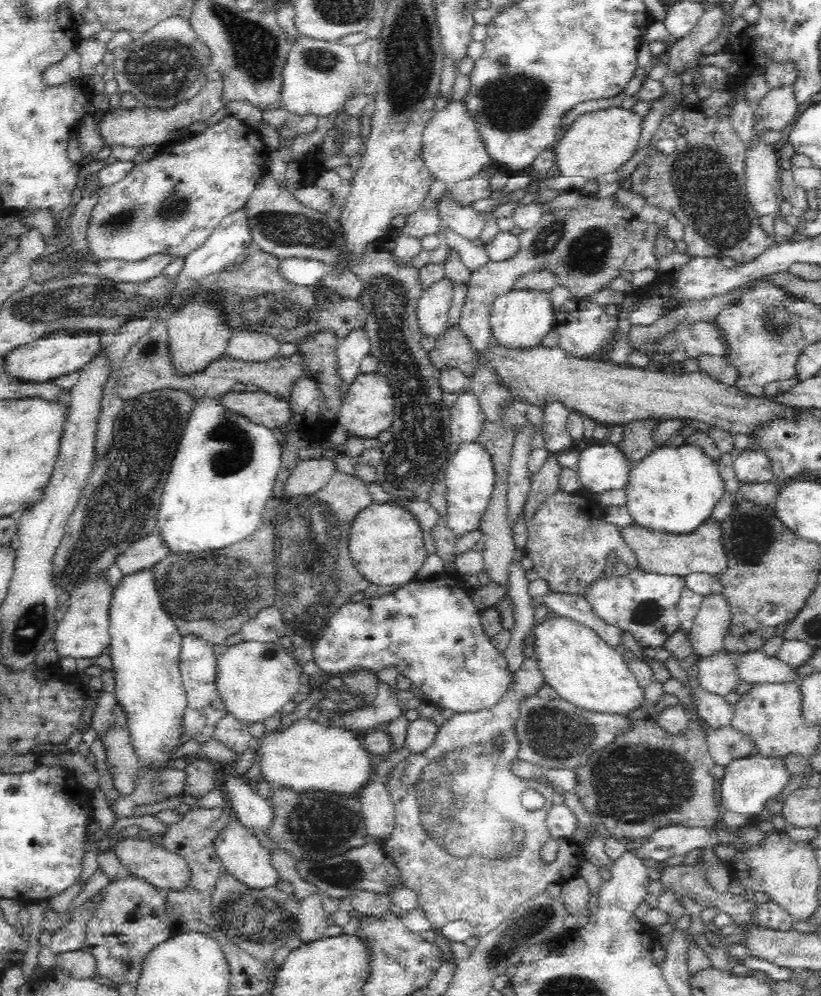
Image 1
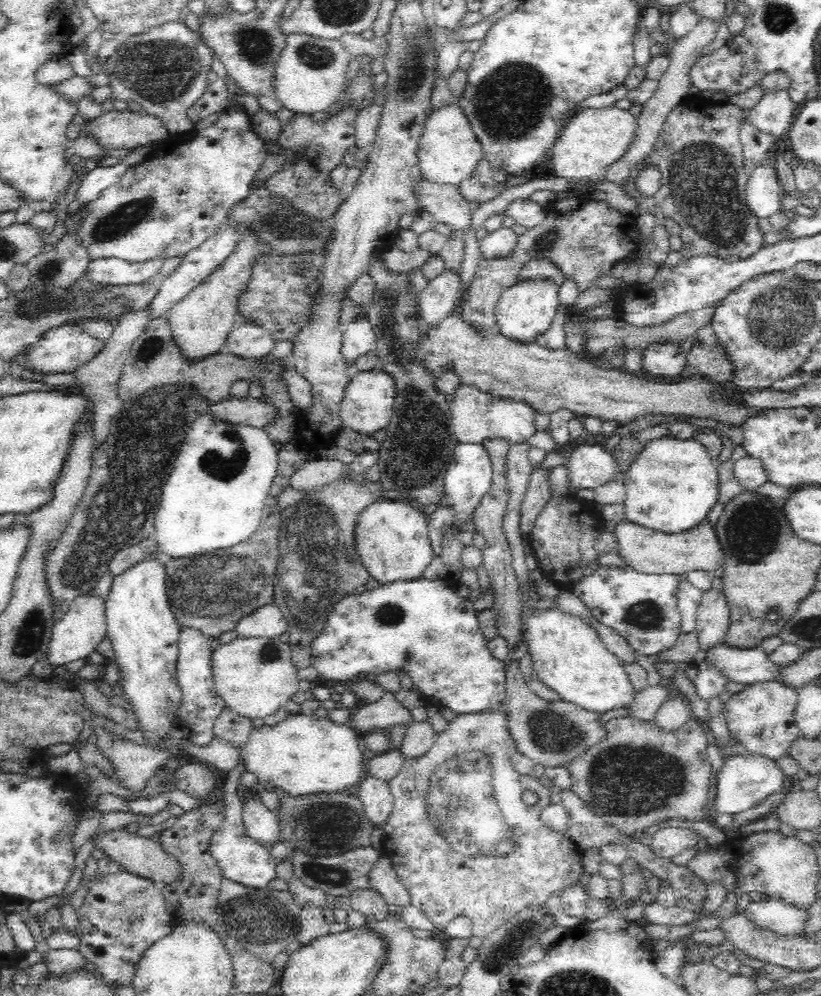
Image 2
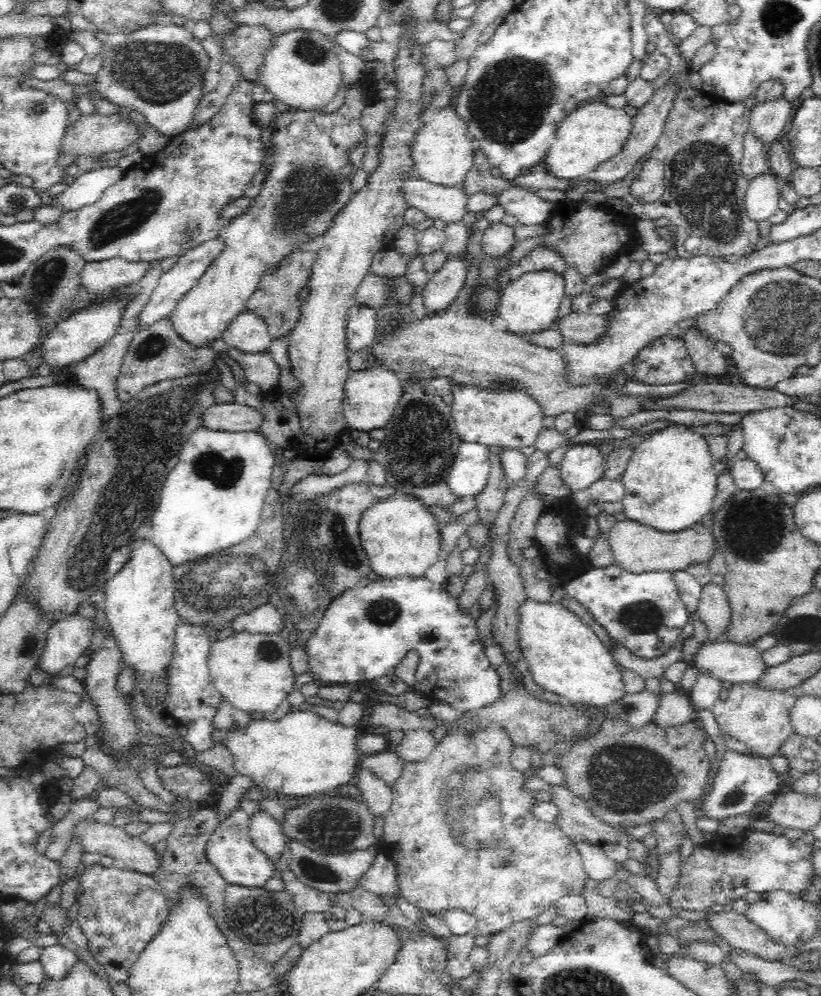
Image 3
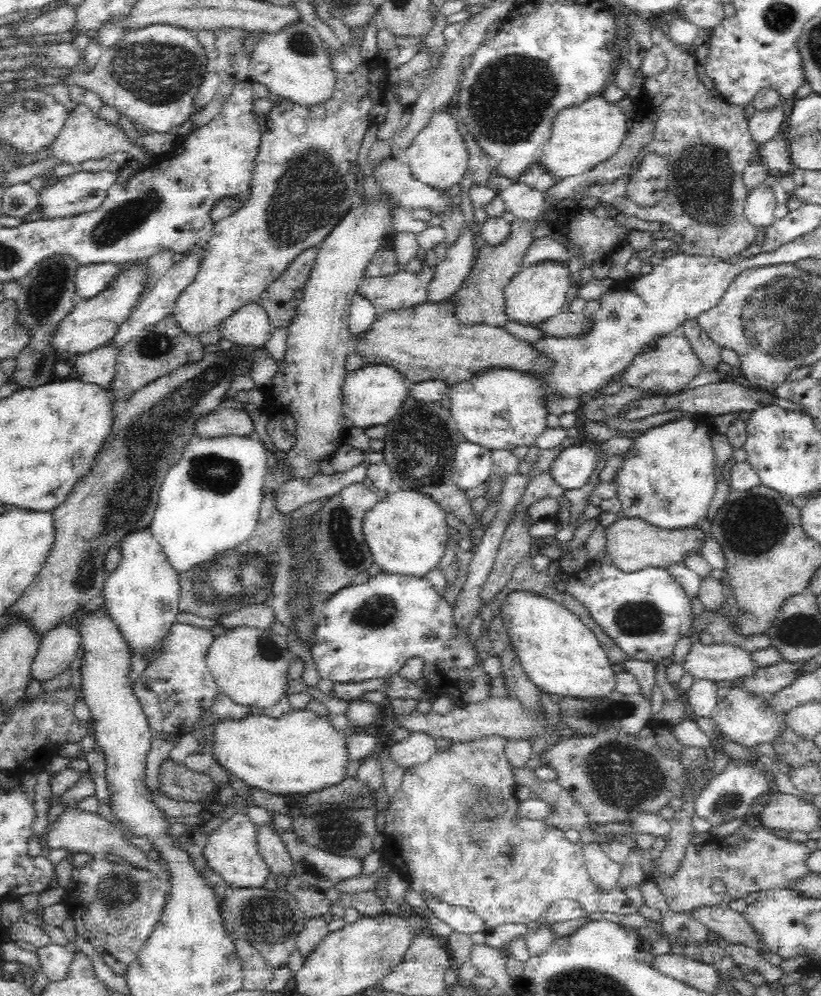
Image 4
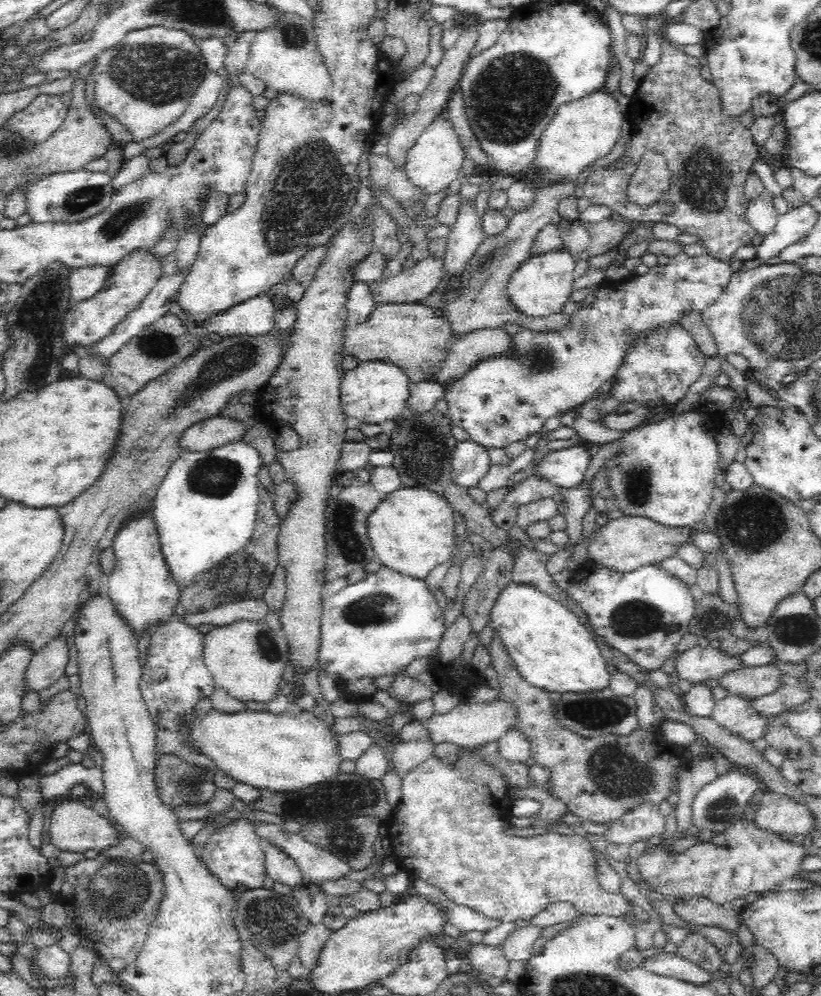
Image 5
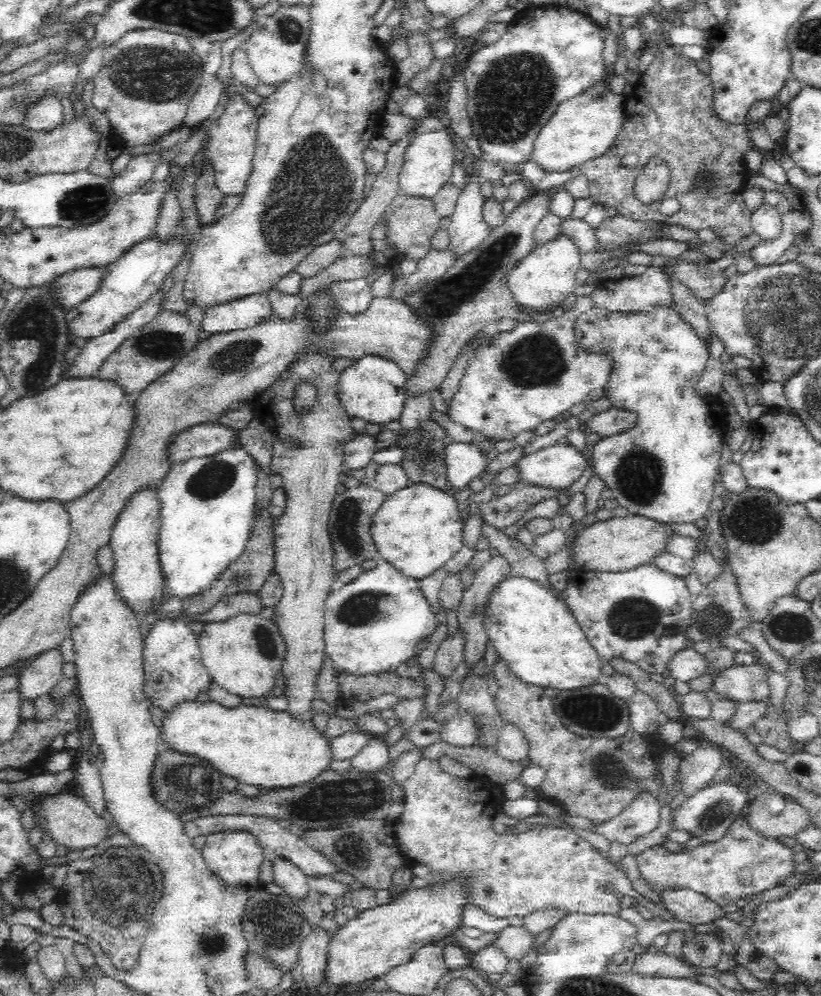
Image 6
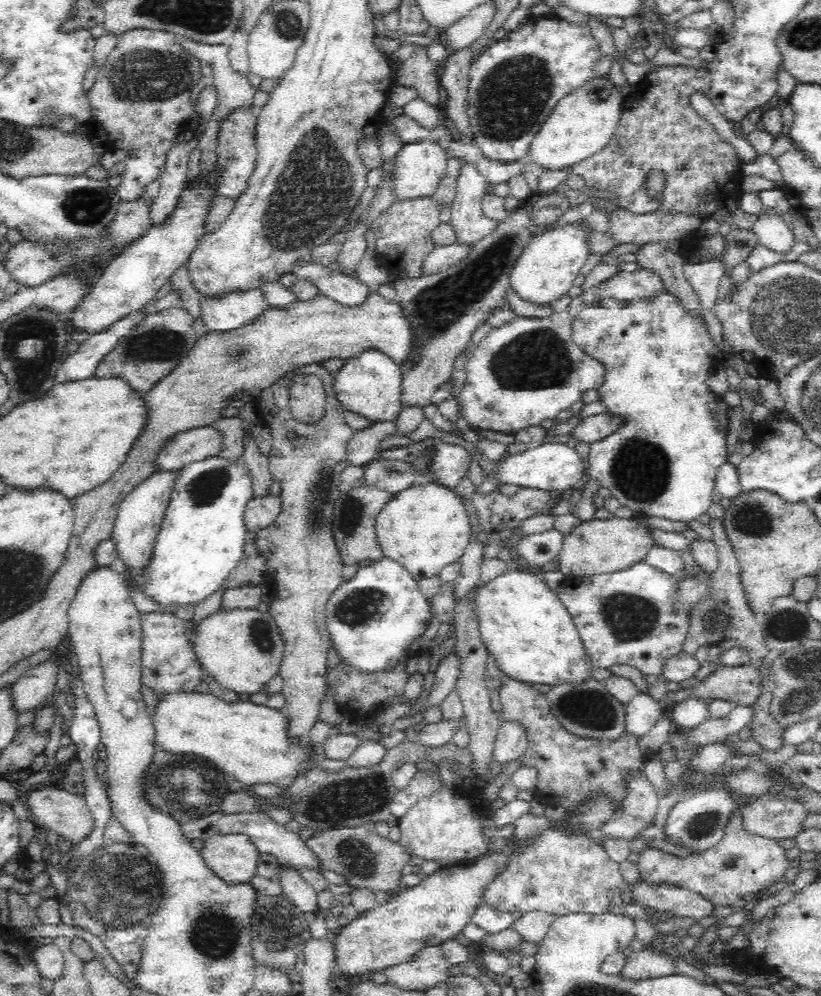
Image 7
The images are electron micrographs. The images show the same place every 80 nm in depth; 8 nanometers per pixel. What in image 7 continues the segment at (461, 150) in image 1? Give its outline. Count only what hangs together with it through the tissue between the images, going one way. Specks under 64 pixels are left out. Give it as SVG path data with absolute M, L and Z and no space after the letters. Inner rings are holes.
M422 138L416 142L404 144L397 154L396 171L393 173L394 191L401 200L432 197L442 180L446 179L449 152L442 144L432 138Z

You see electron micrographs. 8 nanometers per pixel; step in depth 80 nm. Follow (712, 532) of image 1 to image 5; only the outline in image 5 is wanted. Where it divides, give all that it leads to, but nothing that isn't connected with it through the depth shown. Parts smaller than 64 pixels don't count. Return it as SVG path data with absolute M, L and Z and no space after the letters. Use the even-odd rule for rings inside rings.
M640 516L609 519L604 526L594 529L588 544L588 558L598 565L618 572L634 572L641 566L660 565L666 558L676 557L680 546L692 543L692 530L671 528Z

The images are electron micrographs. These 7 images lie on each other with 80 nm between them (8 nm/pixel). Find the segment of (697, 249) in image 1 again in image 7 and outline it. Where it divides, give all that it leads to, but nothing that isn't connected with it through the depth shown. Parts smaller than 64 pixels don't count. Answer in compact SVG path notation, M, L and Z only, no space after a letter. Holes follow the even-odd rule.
M683 65L656 66L651 68L644 80L634 86L623 100L622 115L615 136L607 148L575 165L570 174L582 176L592 190L610 192L612 203L617 209L636 216L666 213L680 218L694 218L698 221L714 220L730 226L730 230L751 230L757 218L747 214L740 203L741 161L735 147L725 142L717 133L710 120L698 114L690 105L693 94L707 95L711 87L711 76L707 69L695 69ZM650 170L662 170L667 175L664 193L660 200L650 200L644 191L644 178Z

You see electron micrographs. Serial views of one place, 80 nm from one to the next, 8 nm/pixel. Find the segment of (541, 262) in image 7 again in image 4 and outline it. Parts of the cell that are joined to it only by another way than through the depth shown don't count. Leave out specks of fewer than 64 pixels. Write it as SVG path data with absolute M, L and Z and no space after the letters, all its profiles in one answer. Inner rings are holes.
M544 262L526 269L520 270L505 288L505 317L508 322L538 328L546 320L562 312L570 290L570 270L568 266L557 262Z

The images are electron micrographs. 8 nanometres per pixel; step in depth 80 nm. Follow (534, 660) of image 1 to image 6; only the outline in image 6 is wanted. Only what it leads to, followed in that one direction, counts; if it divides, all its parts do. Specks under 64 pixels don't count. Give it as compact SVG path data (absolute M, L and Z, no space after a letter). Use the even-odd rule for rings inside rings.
M431 758L420 760L411 774L402 784L402 812L391 821L394 844L400 848L407 867L424 864L430 868L428 880L436 885L450 885L457 882L461 886L462 899L466 905L480 908L494 918L524 918L528 914L548 908L562 908L570 913L588 915L622 912L620 896L633 897L630 881L618 867L606 860L588 841L578 836L570 828L550 828L548 824L538 824L527 832L515 836L494 832L494 816L504 810L506 800L500 784L493 782L486 774L473 774L460 778L447 774L440 762ZM614 883L616 893L609 893L605 886Z

